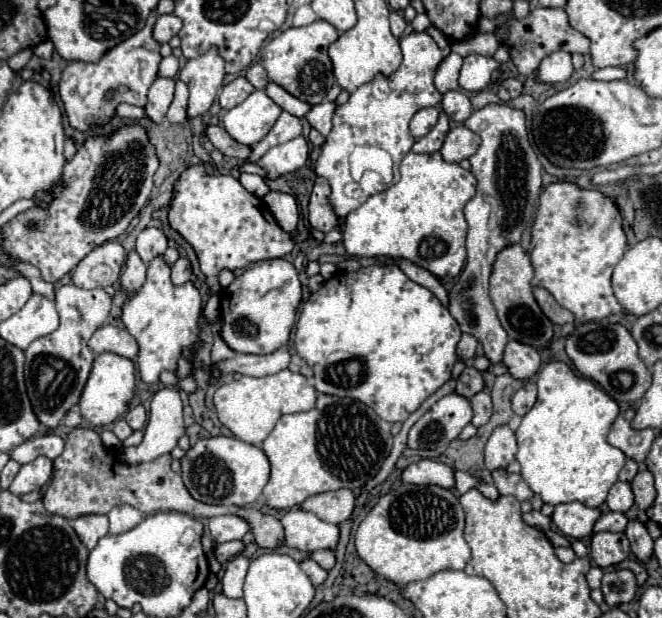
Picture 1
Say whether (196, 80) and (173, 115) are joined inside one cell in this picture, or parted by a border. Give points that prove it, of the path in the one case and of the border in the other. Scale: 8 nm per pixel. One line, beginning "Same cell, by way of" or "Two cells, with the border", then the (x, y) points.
Two cells, with the border (177, 78), (185, 82), (185, 84), (187, 84), (188, 86), (188, 119)

